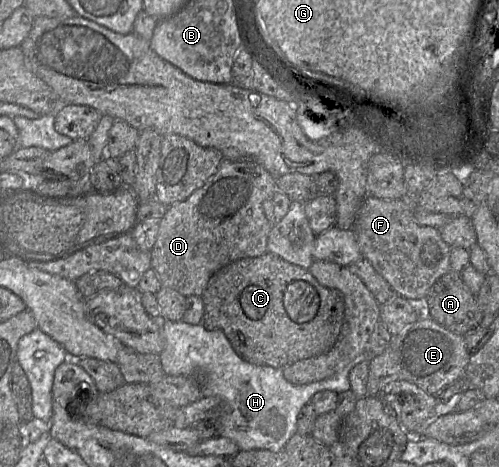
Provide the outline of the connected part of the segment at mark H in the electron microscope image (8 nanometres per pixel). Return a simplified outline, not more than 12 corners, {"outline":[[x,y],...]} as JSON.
{"outline":[[167,320],[164,373],[222,400],[218,436],[283,451],[318,392],[350,390],[364,353],[295,385],[221,330]]}

